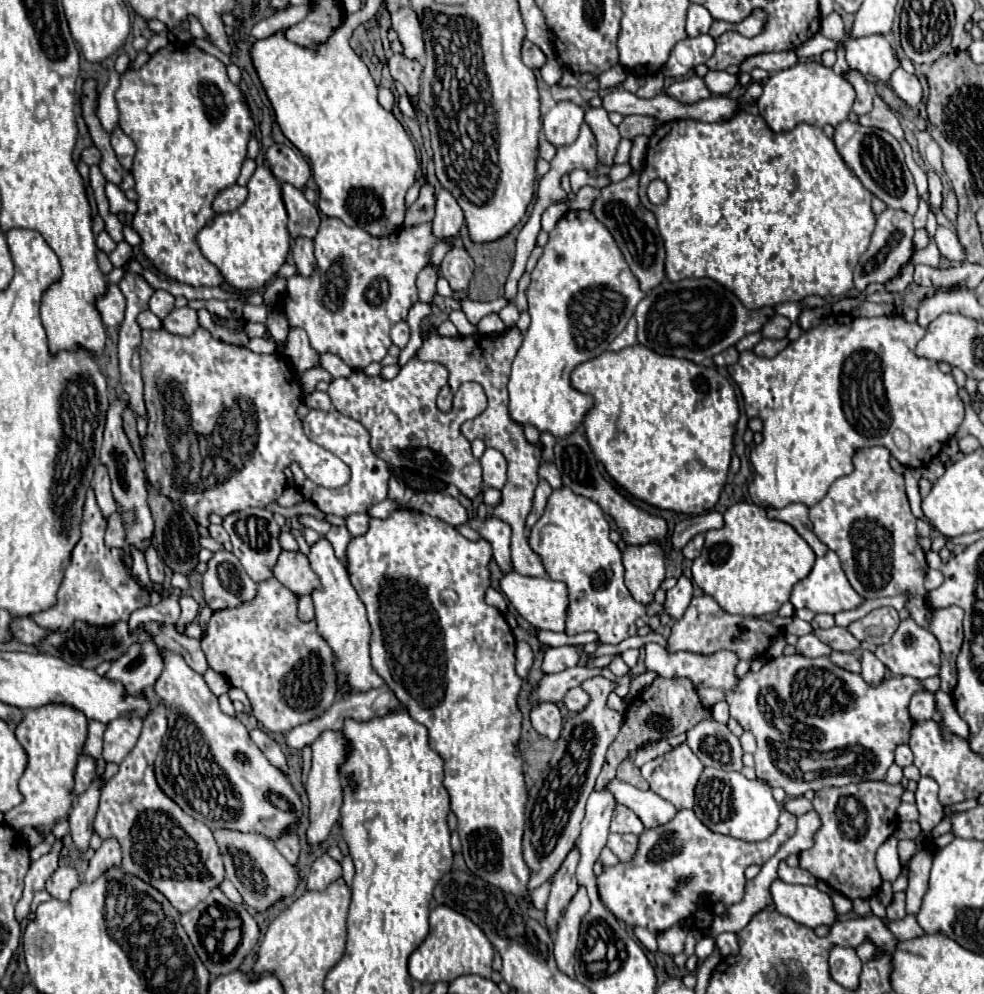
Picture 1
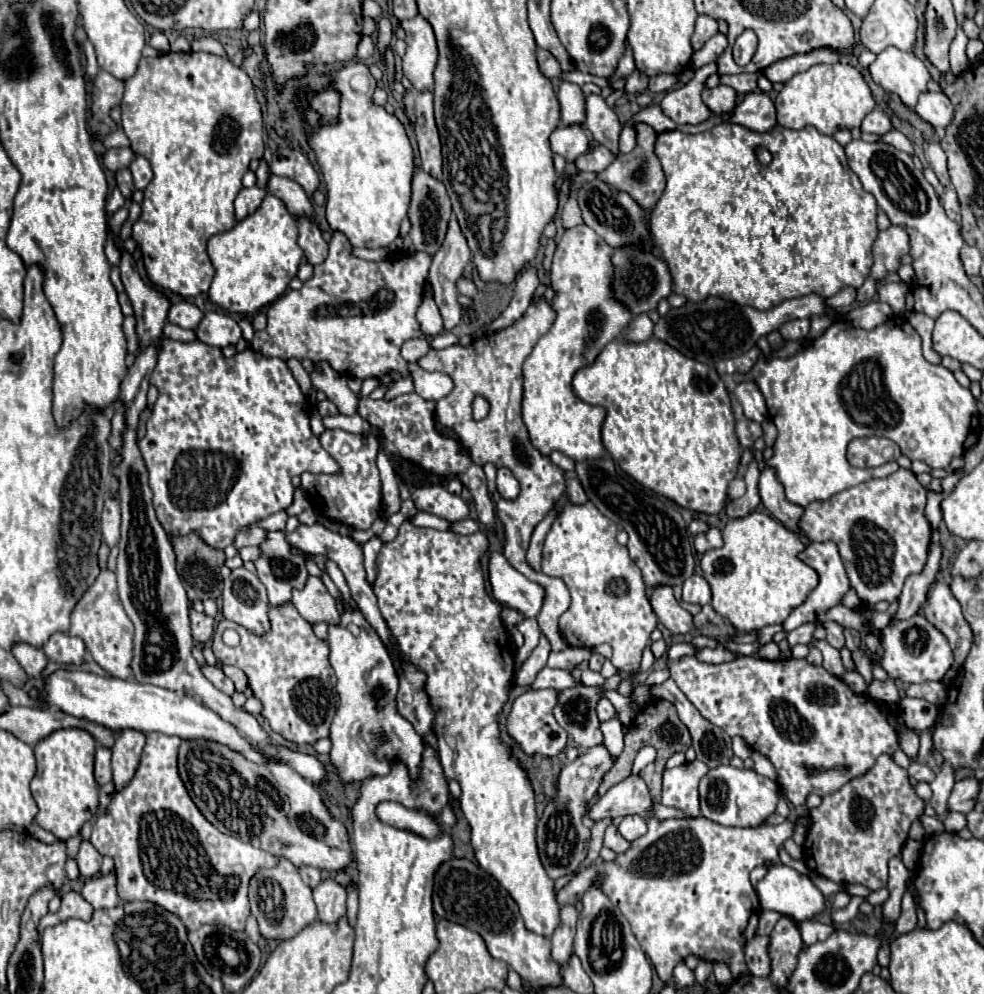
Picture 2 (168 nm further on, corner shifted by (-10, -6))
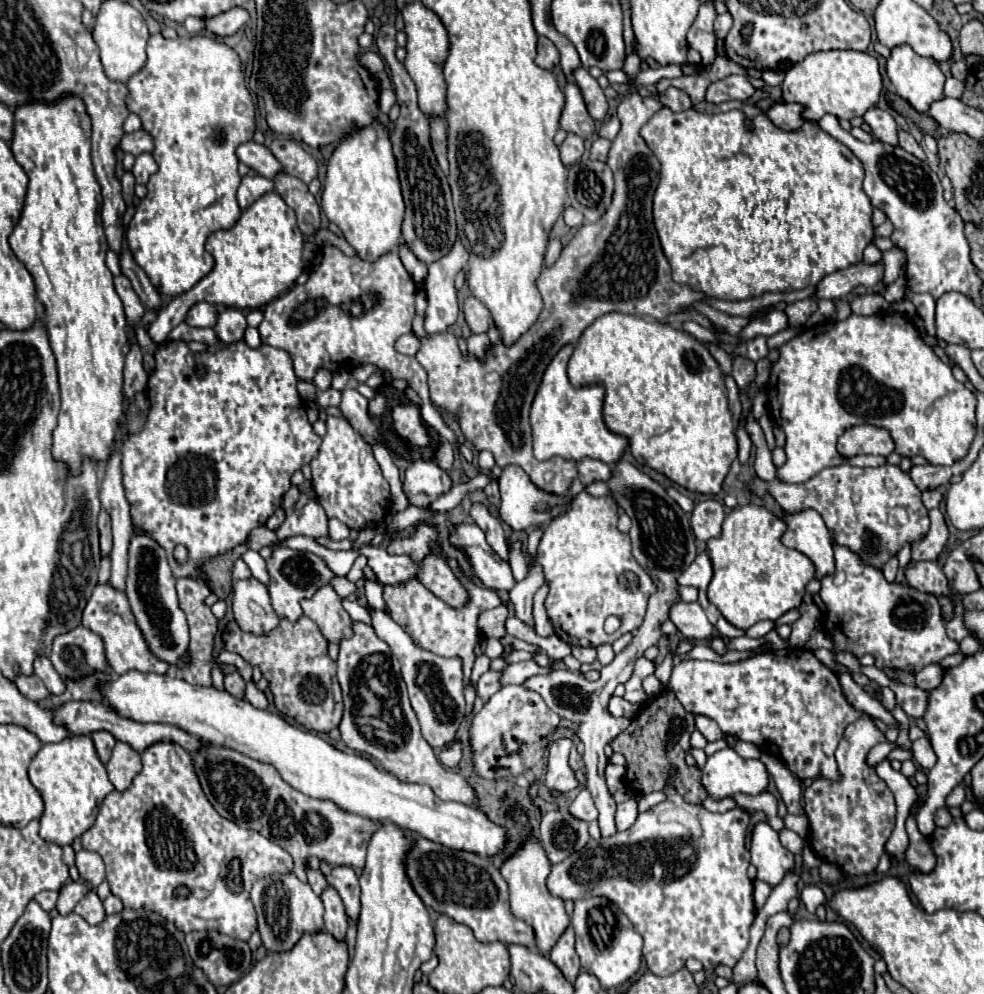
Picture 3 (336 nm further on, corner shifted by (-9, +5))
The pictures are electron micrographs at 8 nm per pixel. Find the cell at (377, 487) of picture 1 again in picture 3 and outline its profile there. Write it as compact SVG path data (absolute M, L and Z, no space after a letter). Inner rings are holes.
M327 418L327 434L323 436L319 456L313 458L309 466L317 500L329 518L339 518L343 524L357 530L377 526L385 518L389 510L389 484L381 474L371 446L345 418Z

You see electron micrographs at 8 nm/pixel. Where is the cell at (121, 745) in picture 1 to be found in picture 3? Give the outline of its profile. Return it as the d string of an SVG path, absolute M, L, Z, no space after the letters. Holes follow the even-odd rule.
M117 742L113 748L113 756L105 768L107 768L111 784L117 790L125 790L141 768L141 756L129 744Z

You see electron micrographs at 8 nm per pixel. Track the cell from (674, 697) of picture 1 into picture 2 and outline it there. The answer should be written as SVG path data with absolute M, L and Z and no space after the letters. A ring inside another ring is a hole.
M658 699L658 701L648 703L644 709L640 709L638 717L632 721L630 731L628 731L626 737L624 737L624 751L622 751L622 755L614 761L612 769L604 775L598 793L604 795L612 785L616 785L616 783L620 783L622 779L626 779L626 777L630 775L630 771L632 771L632 761L634 761L636 753L638 753L644 745L652 745L652 747L658 751L658 755L656 755L656 761L654 761L654 783L648 783L648 789L650 789L652 799L654 799L654 801L660 801L662 773L664 773L664 769L666 769L666 761L668 761L674 753L686 751L686 749L688 749L688 741L690 741L688 729L686 729L686 725L680 721L680 717L676 715L676 707L672 707L670 701Z

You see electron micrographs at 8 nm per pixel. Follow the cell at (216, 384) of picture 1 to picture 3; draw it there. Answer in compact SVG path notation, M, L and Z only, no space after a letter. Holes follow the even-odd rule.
M169 340L157 346L155 354L155 370L149 376L147 382L147 396L151 402L145 426L141 432L131 434L123 444L121 444L121 454L123 454L123 486L125 486L125 494L127 500L131 504L131 518L135 526L141 526L145 532L149 532L151 536L155 536L155 540L159 540L159 544L163 544L163 548L167 548L167 556L169 556L169 564L175 572L175 578L181 576L193 576L195 568L201 566L203 560L217 556L217 554L225 554L231 548L235 548L237 544L243 544L247 534L265 524L267 518L281 506L281 498L283 494L289 490L291 486L291 476L293 472L301 470L305 464L309 464L319 448L321 448L321 438L313 432L305 408L301 404L299 392L297 392L297 376L293 372L293 360L291 356L287 356L287 352L279 350L279 348L271 348L267 344L261 344L259 348L251 348L247 346L243 340L229 344L227 348L219 350L219 352L191 352L187 348L187 342L183 340ZM175 546L185 546L189 552L187 562L177 562L173 556Z

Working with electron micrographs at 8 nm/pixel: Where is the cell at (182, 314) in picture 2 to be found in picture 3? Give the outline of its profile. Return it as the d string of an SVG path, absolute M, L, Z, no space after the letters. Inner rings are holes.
M197 302L189 308L187 316L185 316L185 322L189 326L197 326L197 328L207 328L207 326L215 326L215 316L217 316L217 310L213 304L209 302Z

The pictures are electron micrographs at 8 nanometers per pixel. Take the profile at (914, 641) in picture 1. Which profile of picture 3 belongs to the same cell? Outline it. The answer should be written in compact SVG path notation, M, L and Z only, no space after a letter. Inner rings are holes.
M835 544L833 548L835 548L835 572L821 580L819 596L827 606L823 628L833 638L837 652L847 650L853 652L855 656L873 654L877 660L875 662L877 668L891 666L903 672L919 672L923 666L939 664L945 656L951 656L959 650L959 644L945 634L945 622L937 598L927 596L907 584L895 584L895 582L887 584L881 570L861 564L859 558L843 546Z

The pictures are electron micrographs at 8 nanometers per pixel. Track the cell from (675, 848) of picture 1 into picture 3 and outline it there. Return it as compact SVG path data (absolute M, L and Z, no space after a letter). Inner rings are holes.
M665 788L665 794L667 800L639 814L629 830L609 838L589 840L585 848L555 864L547 878L547 888L563 900L605 896L619 904L633 928L643 936L643 958L657 976L669 976L681 970L687 958L701 960L705 968L715 968L717 964L733 968L749 946L749 928L755 920L753 882L747 880L751 856L745 846L751 816L739 808L725 814L707 812L703 806L685 802L673 788Z

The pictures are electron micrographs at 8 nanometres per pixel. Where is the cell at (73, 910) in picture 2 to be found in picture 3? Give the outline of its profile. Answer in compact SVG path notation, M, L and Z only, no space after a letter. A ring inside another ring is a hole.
M91 890L91 892L75 906L73 912L77 912L79 916L83 916L89 924L99 924L99 922L103 920L103 916L105 916L103 904L101 904L101 900L99 900L99 896L97 896L95 890Z

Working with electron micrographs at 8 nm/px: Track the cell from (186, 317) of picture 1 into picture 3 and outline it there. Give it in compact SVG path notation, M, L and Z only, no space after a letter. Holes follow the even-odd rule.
M225 308L223 312L217 314L217 322L215 322L213 330L219 340L223 340L225 344L233 344L243 338L245 326L247 326L247 322L245 322L245 314L241 310Z

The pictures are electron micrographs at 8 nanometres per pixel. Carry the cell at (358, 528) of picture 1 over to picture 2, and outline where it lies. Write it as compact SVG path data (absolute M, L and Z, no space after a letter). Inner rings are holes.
M372 537L368 543L362 545L362 551L364 551L364 569L366 569L366 579L368 583L372 585L376 581L376 555L380 551L382 543L378 537Z

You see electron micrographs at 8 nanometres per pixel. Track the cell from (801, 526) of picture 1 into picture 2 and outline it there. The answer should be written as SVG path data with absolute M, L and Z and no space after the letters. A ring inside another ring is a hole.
M764 467L760 471L760 495L762 495L762 503L764 507L770 511L772 517L776 517L784 527L796 531L796 533L802 533L798 529L798 519L802 515L802 507L800 505L794 505L790 503L786 497L784 497L784 489L780 485L780 481L776 479L776 471L772 467Z

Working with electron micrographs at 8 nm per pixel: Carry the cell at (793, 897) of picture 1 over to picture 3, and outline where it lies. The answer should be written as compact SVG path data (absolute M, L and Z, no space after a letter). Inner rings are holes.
M757 824L751 836L751 862L757 866L757 880L777 886L785 874L795 870L795 856L779 842L777 832L769 824Z

